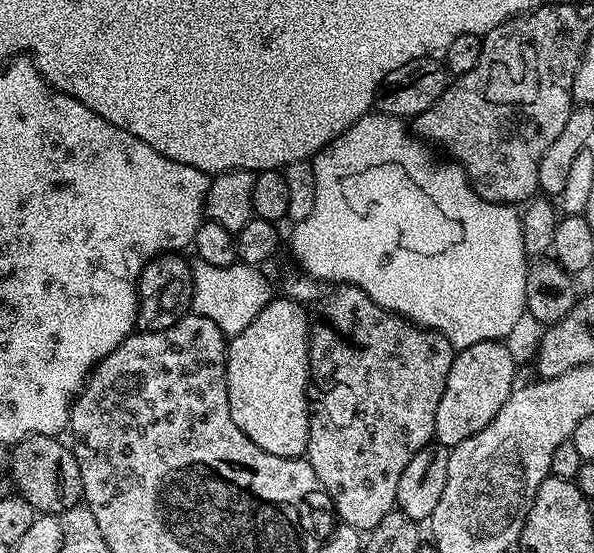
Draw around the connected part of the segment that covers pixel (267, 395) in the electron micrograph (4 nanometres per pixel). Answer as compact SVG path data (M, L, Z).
M276 297L228 343L228 400L234 425L266 453L299 459L308 449L310 318L294 299Z

